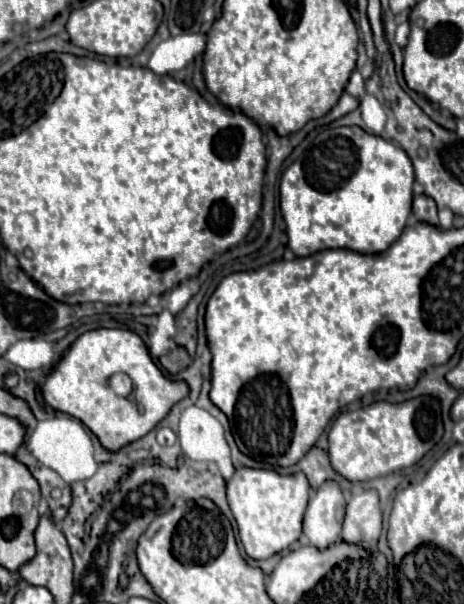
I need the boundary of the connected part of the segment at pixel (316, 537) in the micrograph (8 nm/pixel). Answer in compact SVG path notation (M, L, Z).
M336 482L324 484L312 492L304 514L304 536L318 550L340 540L340 524L344 520L344 496Z

